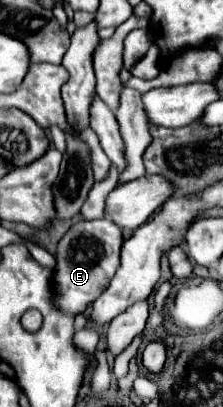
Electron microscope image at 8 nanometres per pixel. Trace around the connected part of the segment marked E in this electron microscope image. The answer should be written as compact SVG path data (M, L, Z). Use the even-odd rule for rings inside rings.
M111 219L79 221L75 223L57 245L57 267L55 267L55 305L69 313L83 313L109 285L111 277L119 267L119 253L123 245L123 233Z

